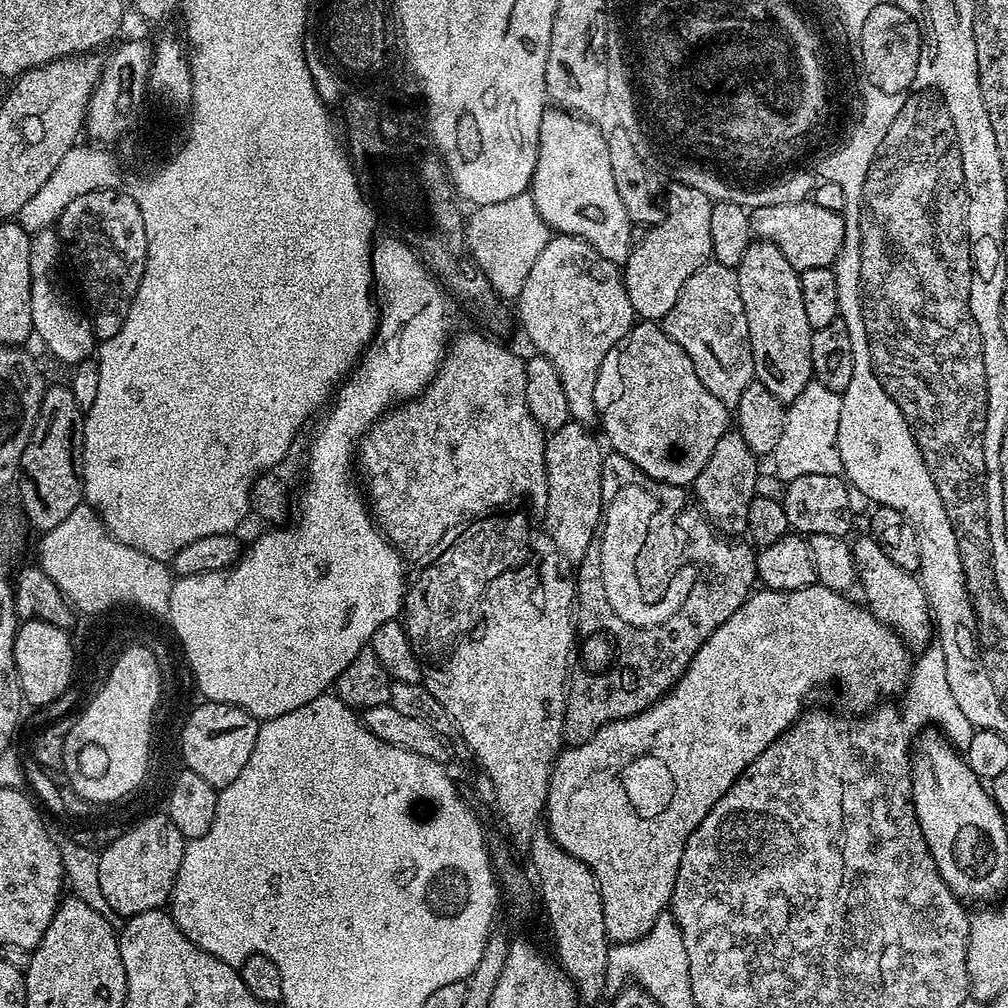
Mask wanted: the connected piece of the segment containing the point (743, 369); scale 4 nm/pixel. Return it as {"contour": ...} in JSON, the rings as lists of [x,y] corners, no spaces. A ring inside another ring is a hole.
{"contour":[[[709,262],[694,270],[678,294],[678,302],[662,321],[664,333],[694,362],[694,374],[718,402],[735,406],[742,390],[754,383],[756,367],[750,346],[750,314],[742,306],[735,268]],[[749,320],[749,321],[748,321]]]}

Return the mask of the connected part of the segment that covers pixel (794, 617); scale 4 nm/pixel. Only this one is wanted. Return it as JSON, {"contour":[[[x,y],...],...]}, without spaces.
{"contour":[[[818,582],[806,586],[802,590],[794,590],[793,592],[769,592],[767,590],[756,590],[749,595],[748,600],[738,610],[734,610],[734,614],[730,614],[730,618],[726,618],[726,622],[722,622],[722,626],[718,626],[718,630],[714,630],[714,634],[710,634],[710,638],[706,638],[706,642],[702,642],[702,646],[698,650],[698,654],[694,654],[694,658],[688,663],[688,669],[680,675],[680,681],[676,683],[671,690],[660,699],[657,704],[651,704],[645,712],[639,712],[636,716],[628,716],[624,720],[612,720],[606,726],[602,726],[594,734],[594,738],[590,738],[581,744],[574,744],[565,747],[560,755],[556,757],[552,763],[552,773],[548,779],[548,802],[546,805],[546,830],[554,838],[554,842],[562,850],[566,850],[566,854],[570,854],[574,858],[582,861],[587,868],[594,874],[596,879],[596,887],[600,894],[600,901],[602,902],[602,914],[604,915],[604,926],[609,941],[616,944],[628,944],[632,940],[640,940],[650,930],[650,926],[654,926],[656,917],[661,915],[671,905],[672,895],[674,894],[674,882],[678,878],[678,866],[682,862],[682,850],[684,843],[690,838],[690,834],[694,834],[694,830],[702,822],[702,818],[706,818],[706,814],[710,814],[710,810],[714,806],[714,802],[718,802],[718,798],[722,798],[722,794],[726,794],[726,790],[730,790],[730,786],[735,782],[739,776],[746,770],[746,766],[750,762],[754,762],[754,758],[758,758],[758,754],[762,754],[762,750],[766,750],[766,746],[770,746],[770,742],[774,742],[778,737],[793,724],[794,721],[800,717],[801,712],[805,711],[806,704],[804,699],[811,694],[815,688],[820,688],[823,684],[836,683],[840,687],[840,700],[845,704],[847,711],[852,714],[863,714],[871,712],[873,708],[877,707],[885,698],[896,698],[901,695],[908,687],[908,680],[912,677],[912,665],[914,663],[913,657],[910,655],[910,649],[905,644],[904,639],[895,632],[890,626],[883,624],[878,618],[874,618],[874,614],[869,612],[867,607],[861,606],[859,603],[851,604],[848,601],[847,595],[832,592],[826,586],[822,586]]]}

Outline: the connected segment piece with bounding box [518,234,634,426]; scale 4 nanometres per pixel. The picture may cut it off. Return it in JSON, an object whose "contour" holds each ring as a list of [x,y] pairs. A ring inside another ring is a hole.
{"contour":[[[559,234],[553,235],[551,240],[542,250],[534,264],[530,267],[530,274],[526,277],[526,282],[523,283],[522,292],[518,299],[520,305],[520,324],[524,327],[526,335],[532,339],[532,344],[537,353],[545,356],[554,366],[554,370],[558,370],[558,378],[562,380],[562,391],[566,394],[566,402],[570,406],[570,417],[575,423],[585,426],[591,425],[591,420],[598,416],[598,408],[596,412],[596,383],[600,380],[600,367],[604,364],[604,359],[613,352],[614,349],[627,337],[632,331],[634,323],[634,313],[630,306],[630,298],[626,294],[626,286],[621,269],[614,262],[610,262],[606,258],[602,258],[602,254],[598,254],[598,250],[594,250],[594,246],[590,246],[590,242],[586,242],[582,236],[562,236]]]}

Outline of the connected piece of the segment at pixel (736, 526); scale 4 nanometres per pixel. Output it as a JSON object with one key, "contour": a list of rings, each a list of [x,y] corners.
{"contour":[[[729,430],[722,434],[722,438],[718,438],[718,446],[714,446],[714,454],[710,454],[710,462],[706,462],[706,466],[702,466],[702,474],[698,474],[696,481],[690,485],[691,491],[696,491],[694,500],[700,505],[705,519],[713,524],[717,533],[723,534],[725,537],[736,538],[739,537],[739,532],[740,535],[747,533],[750,502],[758,494],[756,464],[758,464],[758,457],[750,450],[750,446],[746,446],[746,442],[739,432]]]}

